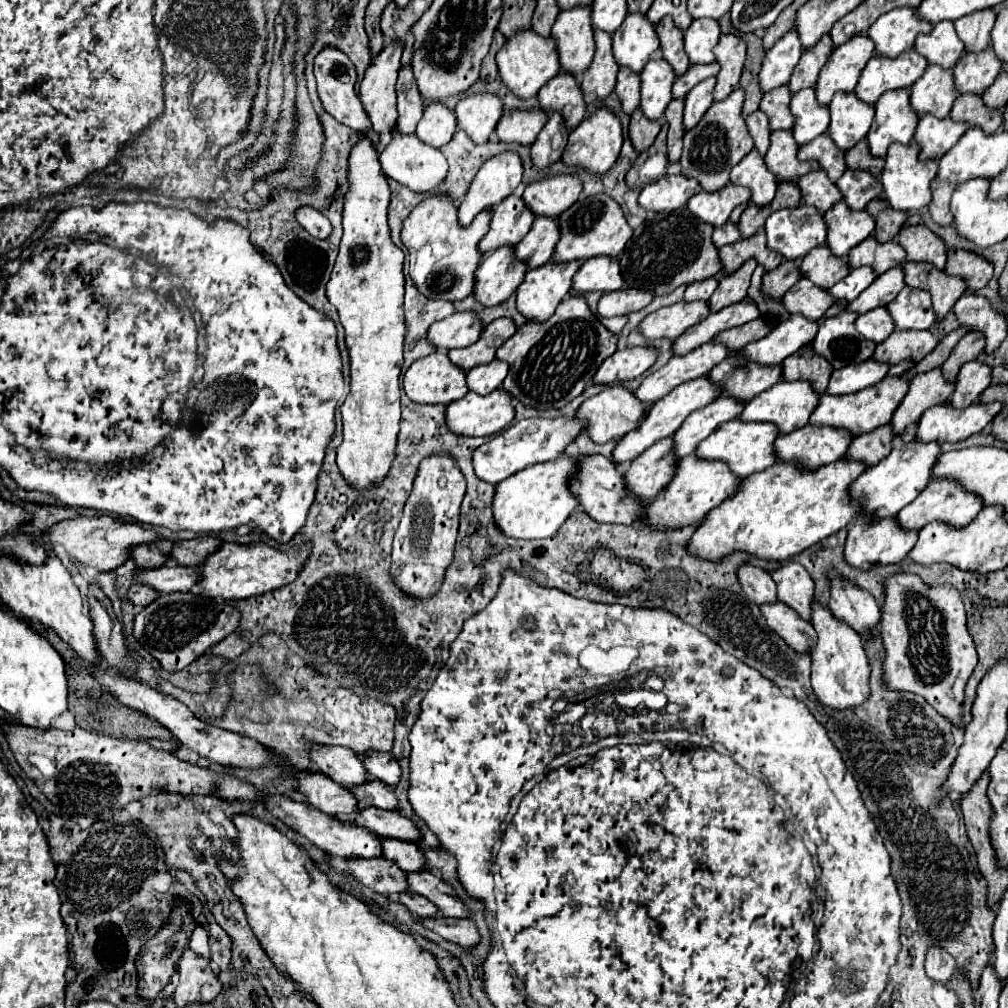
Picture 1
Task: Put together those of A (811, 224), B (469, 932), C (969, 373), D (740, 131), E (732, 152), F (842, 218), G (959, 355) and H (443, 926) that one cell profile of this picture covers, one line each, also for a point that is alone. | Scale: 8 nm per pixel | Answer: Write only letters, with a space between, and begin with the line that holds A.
A
B H
C
D E
F
G

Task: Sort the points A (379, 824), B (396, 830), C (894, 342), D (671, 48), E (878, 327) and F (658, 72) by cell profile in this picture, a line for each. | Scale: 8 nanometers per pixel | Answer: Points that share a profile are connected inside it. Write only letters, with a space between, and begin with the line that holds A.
A B
C
D
E
F

